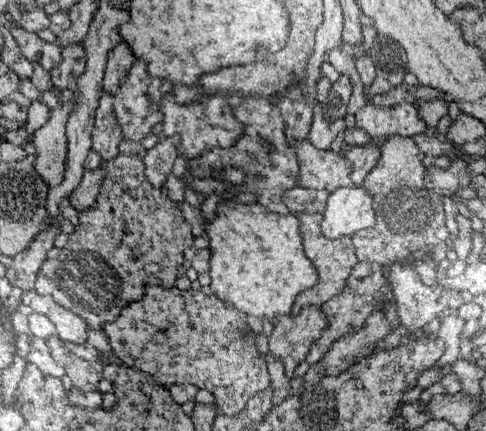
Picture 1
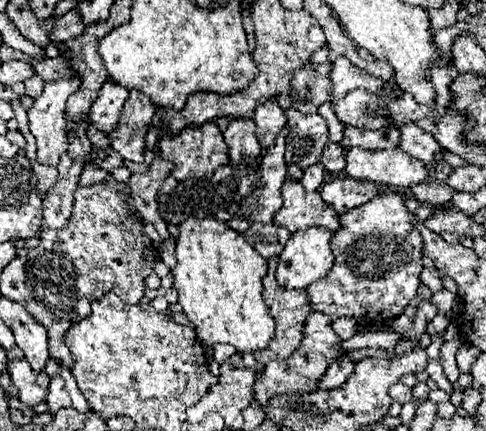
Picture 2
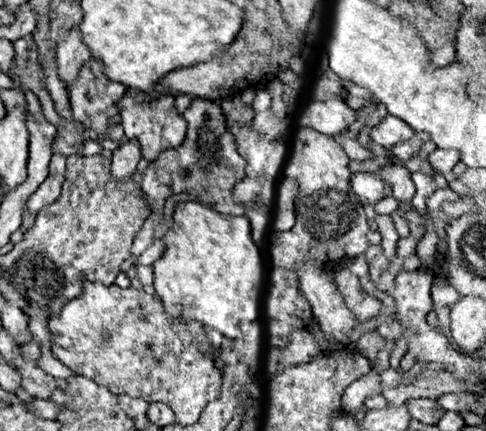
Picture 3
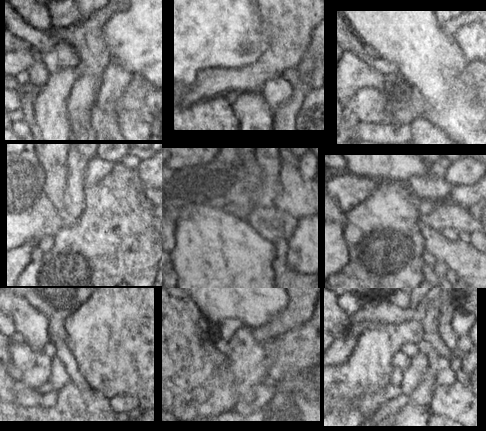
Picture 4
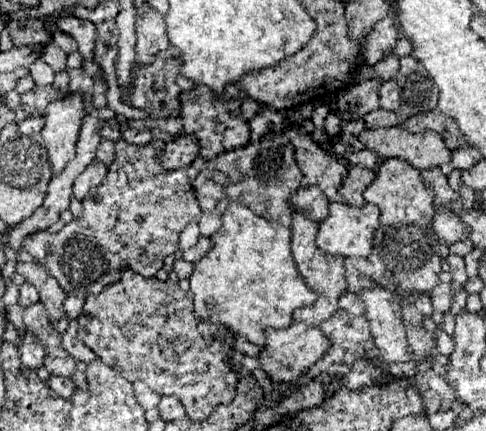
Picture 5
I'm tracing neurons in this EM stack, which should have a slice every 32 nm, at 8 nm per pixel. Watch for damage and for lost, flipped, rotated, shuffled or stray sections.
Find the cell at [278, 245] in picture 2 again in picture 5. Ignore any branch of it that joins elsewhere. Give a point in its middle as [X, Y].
[312, 202]

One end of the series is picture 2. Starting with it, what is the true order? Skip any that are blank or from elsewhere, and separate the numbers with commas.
2, 4, 1, 3, 5

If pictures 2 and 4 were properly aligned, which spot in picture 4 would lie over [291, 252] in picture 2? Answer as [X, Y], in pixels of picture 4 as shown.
[300, 239]

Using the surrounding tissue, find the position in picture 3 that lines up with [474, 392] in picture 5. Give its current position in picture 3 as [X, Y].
[422, 348]

